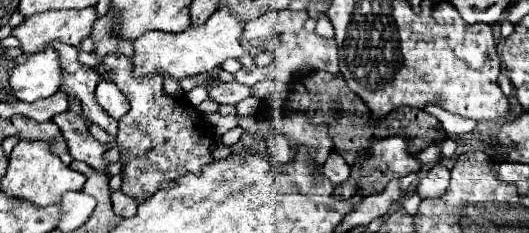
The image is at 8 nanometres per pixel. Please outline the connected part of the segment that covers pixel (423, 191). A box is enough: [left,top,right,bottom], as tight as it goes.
[416,164,450,200]

